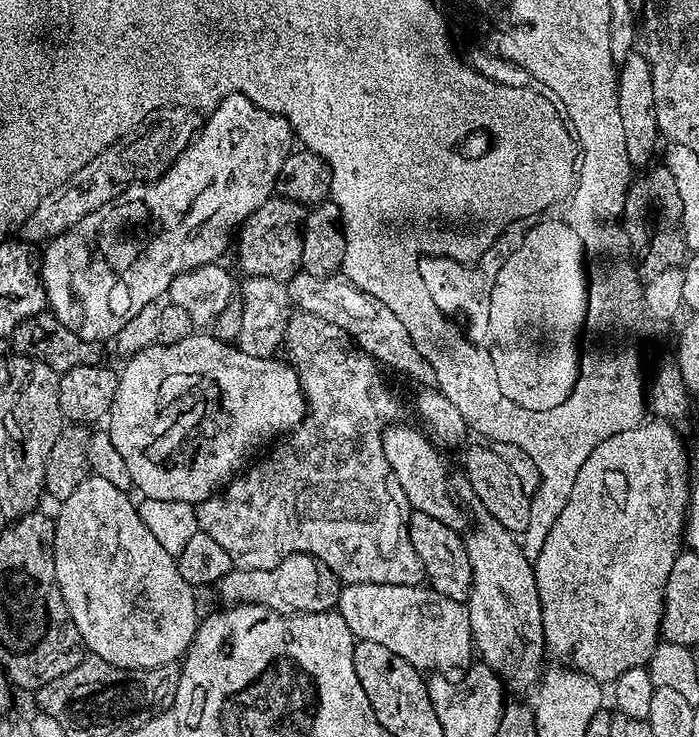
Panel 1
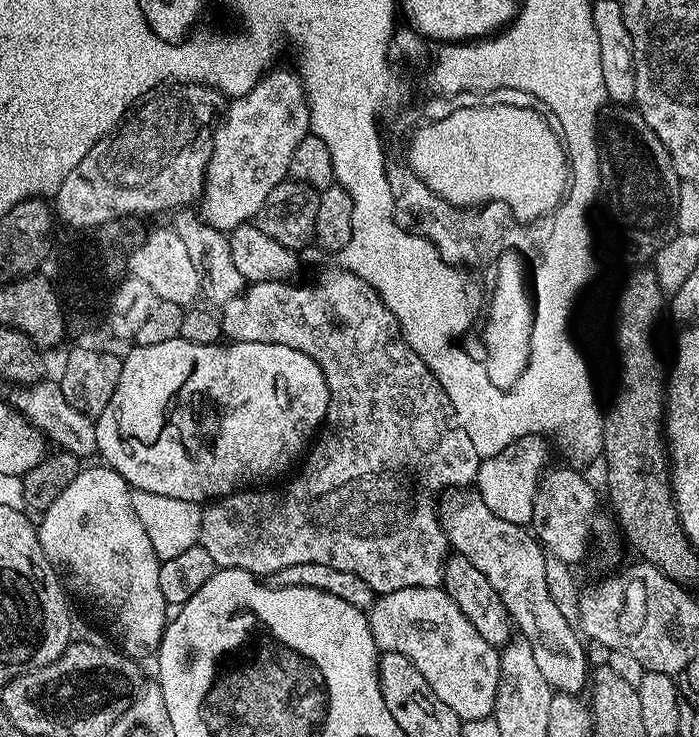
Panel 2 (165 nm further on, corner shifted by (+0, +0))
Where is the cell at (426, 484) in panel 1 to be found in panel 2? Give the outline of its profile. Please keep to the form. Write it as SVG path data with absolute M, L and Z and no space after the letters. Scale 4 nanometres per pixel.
M452 490L447 496L448 500L439 501L438 511L440 525L446 534L451 551L457 556L470 558L470 562L474 562L474 566L478 566L478 570L486 574L486 579L500 595L500 600L506 606L519 635L528 643L530 650L534 650L534 662L537 663L538 670L542 670L543 677L546 678L546 682L550 682L553 690L560 694L580 694L583 688L585 691L590 680L590 663L588 664L586 660L584 646L580 642L581 637L577 629L558 610L552 595L548 592L550 564L540 541L527 527L506 522L506 518L498 518L498 514L494 514L494 510L490 510L490 506L482 502L480 493L475 490Z

